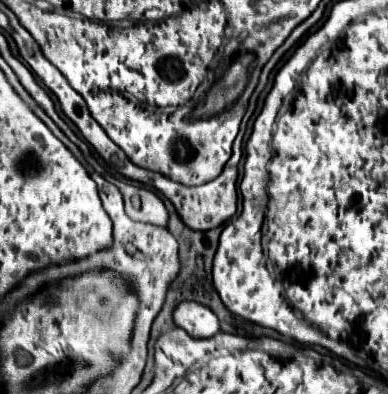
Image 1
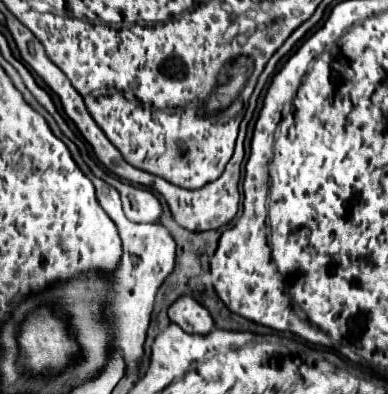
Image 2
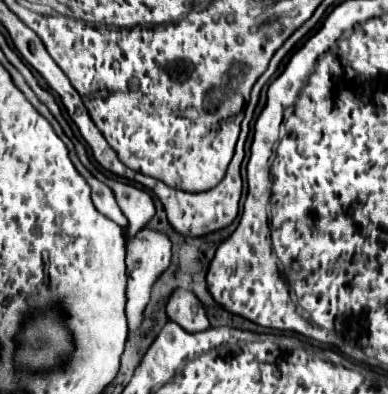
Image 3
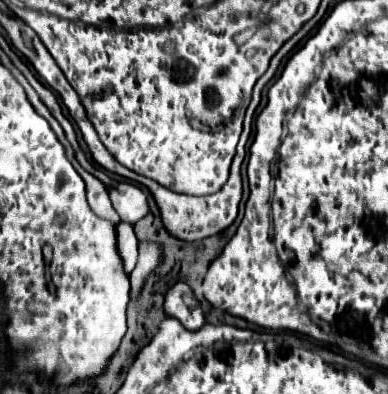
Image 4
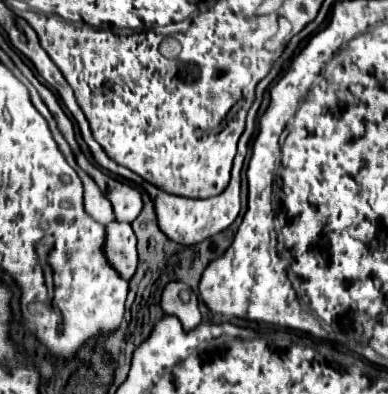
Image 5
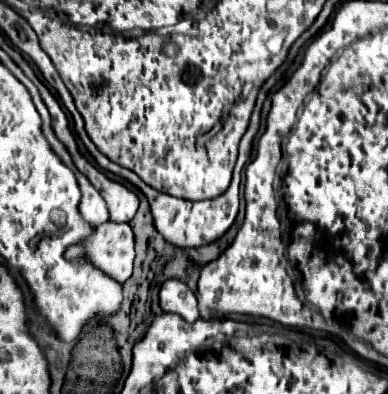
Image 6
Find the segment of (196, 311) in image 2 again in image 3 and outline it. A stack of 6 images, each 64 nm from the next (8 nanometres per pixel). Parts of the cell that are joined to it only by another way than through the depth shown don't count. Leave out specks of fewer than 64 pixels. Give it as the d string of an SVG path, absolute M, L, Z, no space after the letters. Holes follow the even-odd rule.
M176 288L166 304L166 314L170 320L178 322L188 332L202 332L210 326L200 300L184 288Z

